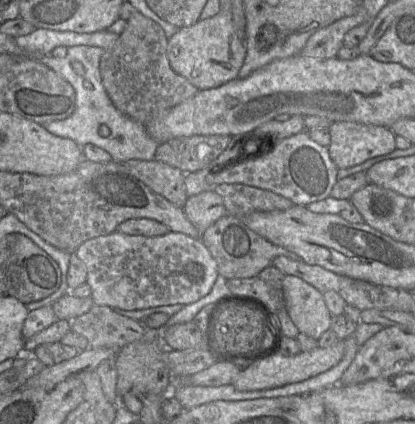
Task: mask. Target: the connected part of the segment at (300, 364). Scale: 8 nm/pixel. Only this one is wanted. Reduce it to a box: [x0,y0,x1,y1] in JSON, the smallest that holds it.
[233,340,345,391]

